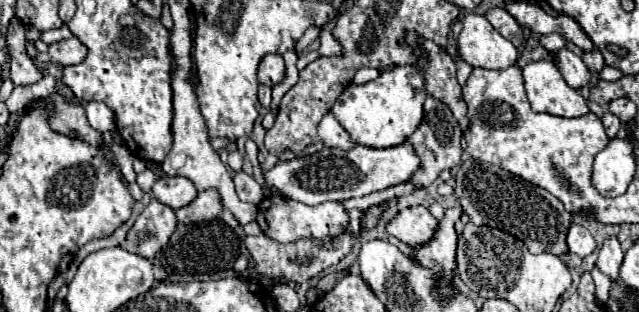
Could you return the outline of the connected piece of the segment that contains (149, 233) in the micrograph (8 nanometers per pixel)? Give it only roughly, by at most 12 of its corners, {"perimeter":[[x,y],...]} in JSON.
{"perimeter":[[152,198],[122,248],[144,258],[170,240],[176,214]]}

